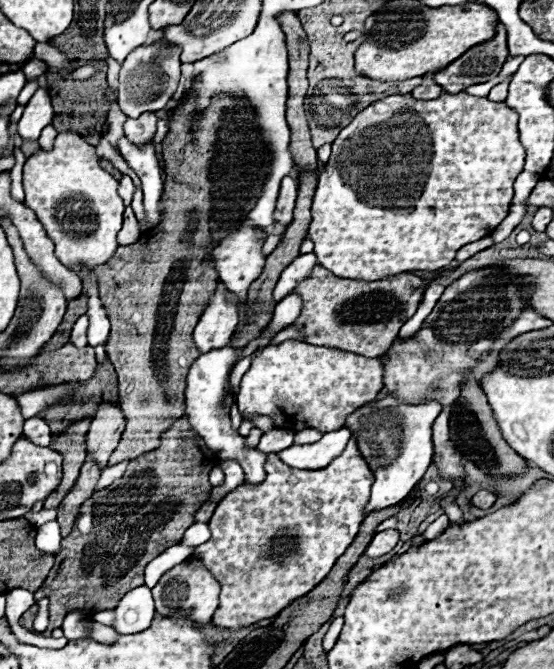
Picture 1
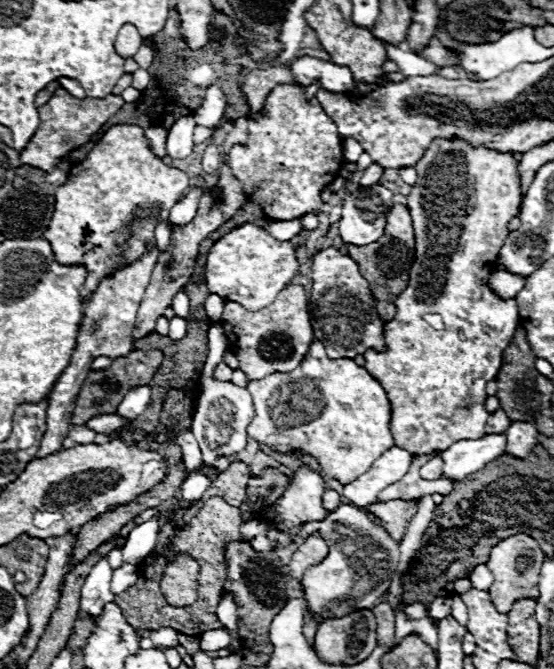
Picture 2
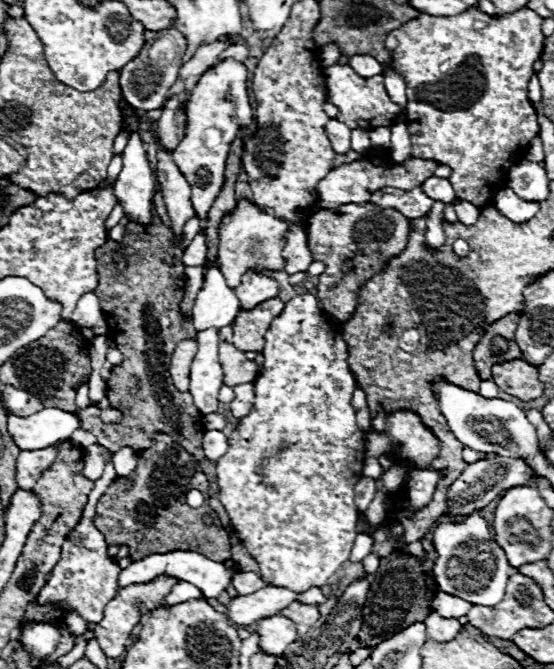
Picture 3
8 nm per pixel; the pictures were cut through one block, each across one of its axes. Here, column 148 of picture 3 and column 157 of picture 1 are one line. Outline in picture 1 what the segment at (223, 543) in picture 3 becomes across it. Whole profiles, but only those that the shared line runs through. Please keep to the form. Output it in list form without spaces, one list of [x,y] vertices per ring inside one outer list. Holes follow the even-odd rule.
[[[182,416],[180,420],[176,420],[176,424],[172,424],[172,428],[162,432],[158,448],[130,460],[122,478],[118,478],[108,488],[94,492],[92,498],[82,504],[82,512],[90,512],[94,516],[94,530],[90,534],[80,534],[78,528],[74,528],[66,538],[62,538],[62,548],[56,554],[56,562],[46,582],[40,590],[34,592],[34,600],[50,600],[50,626],[46,634],[50,634],[54,628],[60,628],[68,612],[84,610],[86,614],[96,614],[110,610],[120,602],[120,596],[124,596],[124,592],[144,584],[146,564],[154,556],[182,540],[184,532],[194,524],[196,512],[208,500],[212,490],[208,476],[216,460],[216,452],[212,452],[204,444],[204,440],[190,428],[188,418]]]

